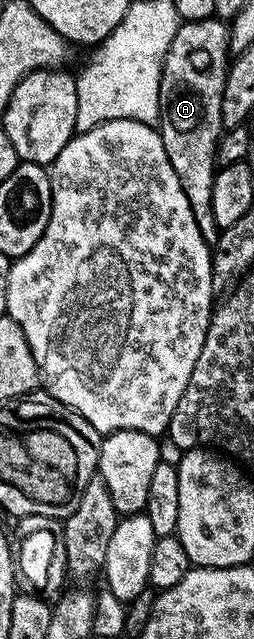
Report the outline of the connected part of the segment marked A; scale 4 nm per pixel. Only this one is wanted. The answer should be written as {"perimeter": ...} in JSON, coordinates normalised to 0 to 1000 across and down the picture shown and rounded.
{"perimeter":[[[728,36],[701,59],[685,59],[685,72],[669,72],[669,85],[654,85],[630,117],[622,199],[638,228],[654,228],[654,247],[669,247],[669,260],[685,260],[701,291],[717,291],[717,304],[732,304],[732,322],[748,322],[764,354],[780,354],[780,369],[827,404],[846,402],[886,360],[843,335],[843,304],[874,261],[874,232],[846,197],[874,124],[870,58],[870,45],[846,36]]]}

